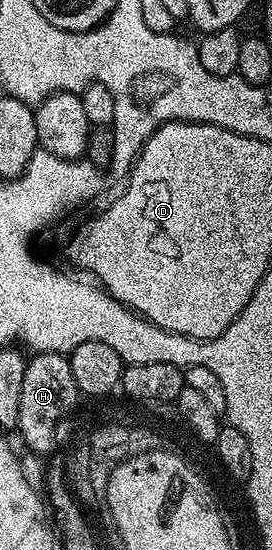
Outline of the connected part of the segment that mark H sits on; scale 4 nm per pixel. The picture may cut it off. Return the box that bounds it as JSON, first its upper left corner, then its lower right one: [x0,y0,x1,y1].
[17,351,81,457]

